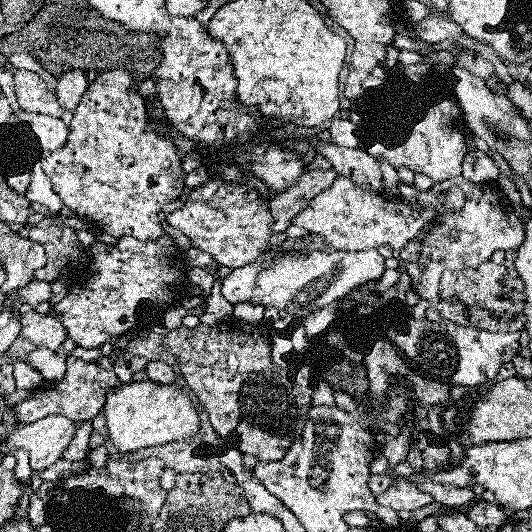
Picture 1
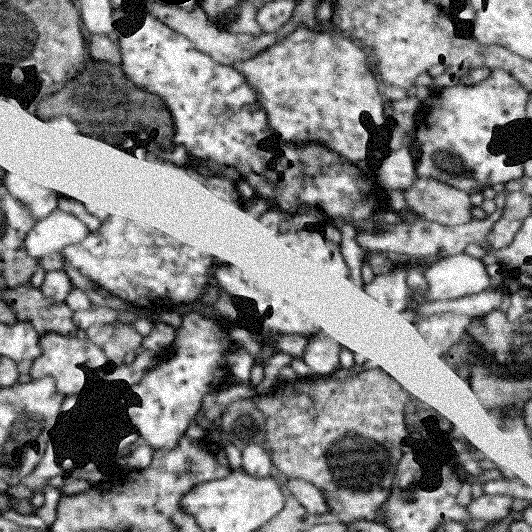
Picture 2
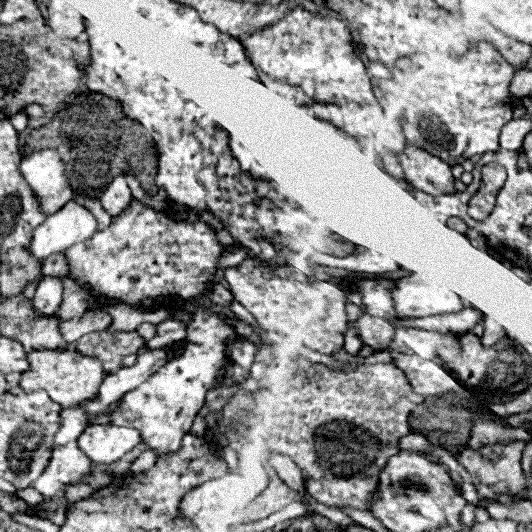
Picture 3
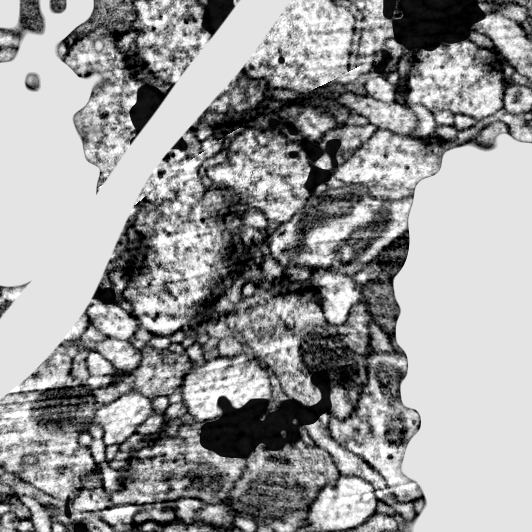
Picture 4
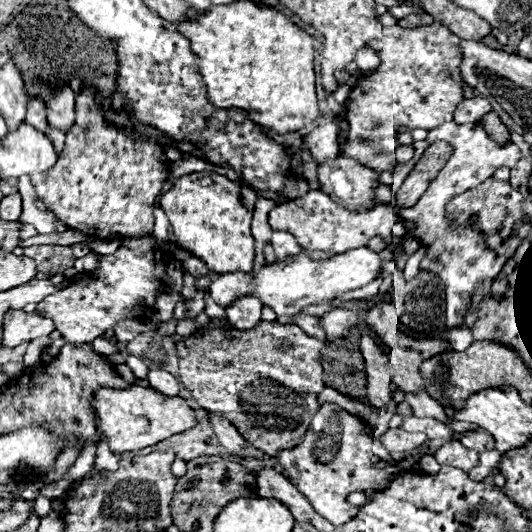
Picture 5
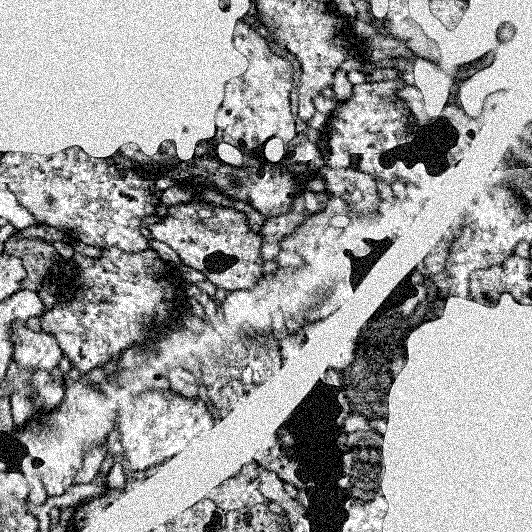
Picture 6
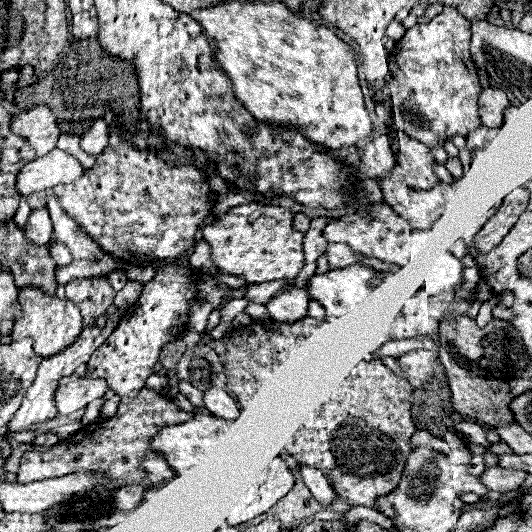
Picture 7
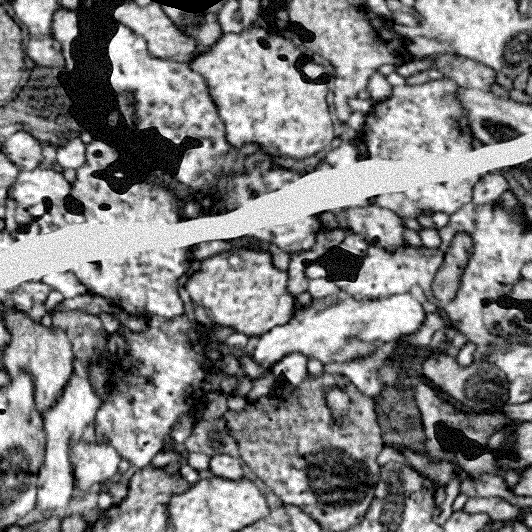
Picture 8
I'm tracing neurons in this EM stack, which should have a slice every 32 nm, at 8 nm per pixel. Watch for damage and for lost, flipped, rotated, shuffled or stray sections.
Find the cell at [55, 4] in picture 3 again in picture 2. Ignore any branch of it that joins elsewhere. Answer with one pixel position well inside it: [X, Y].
[96, 3]

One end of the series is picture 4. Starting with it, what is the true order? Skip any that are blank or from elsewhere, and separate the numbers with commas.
4, 1, 6, 8, 5, 7, 2, 3

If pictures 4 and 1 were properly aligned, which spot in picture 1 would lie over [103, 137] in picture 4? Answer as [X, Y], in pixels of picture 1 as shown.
[116, 179]

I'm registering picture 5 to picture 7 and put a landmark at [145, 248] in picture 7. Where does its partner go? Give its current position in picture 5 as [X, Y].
[109, 224]

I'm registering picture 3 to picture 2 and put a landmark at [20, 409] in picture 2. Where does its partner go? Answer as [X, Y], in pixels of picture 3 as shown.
[18, 417]

